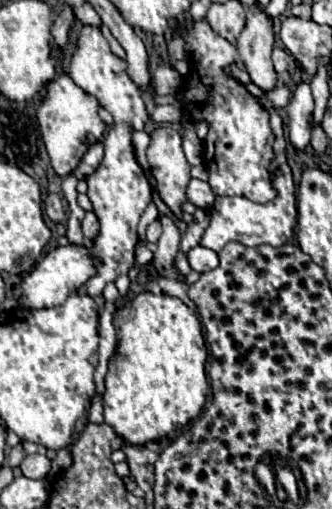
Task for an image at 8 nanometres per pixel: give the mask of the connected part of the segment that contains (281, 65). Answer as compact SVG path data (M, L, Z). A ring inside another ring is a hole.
M274 48L272 52L272 62L274 62L274 70L280 74L280 72L286 72L288 70L288 62L290 62L290 54L282 48Z

